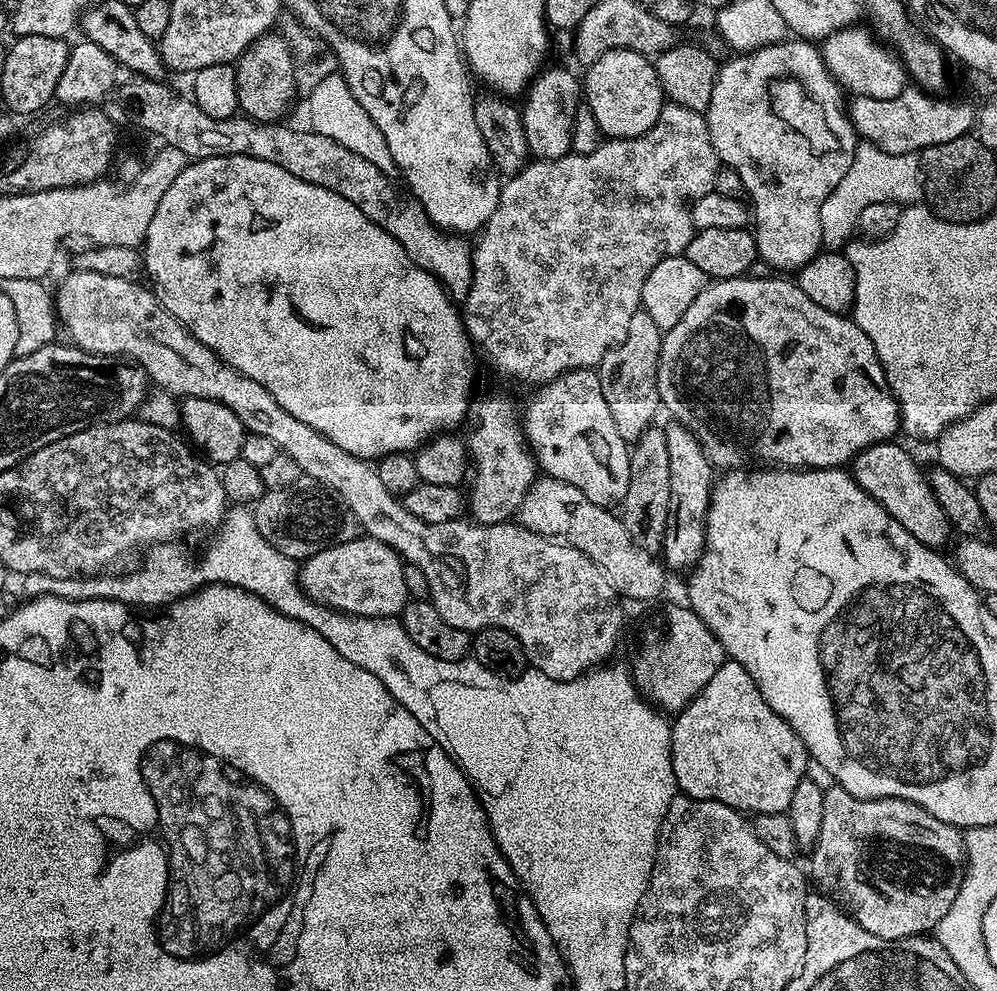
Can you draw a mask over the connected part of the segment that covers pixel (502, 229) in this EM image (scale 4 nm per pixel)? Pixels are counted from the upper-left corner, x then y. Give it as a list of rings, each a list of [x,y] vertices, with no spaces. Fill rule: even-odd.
[[[671,102],[665,103],[664,109],[658,114],[658,122],[654,122],[654,126],[650,130],[646,130],[646,134],[642,134],[638,138],[630,138],[629,140],[613,140],[605,139],[598,146],[598,150],[594,150],[590,154],[569,154],[558,158],[557,160],[536,160],[529,163],[516,175],[509,175],[507,179],[501,183],[500,197],[498,198],[498,206],[494,210],[494,214],[490,216],[484,224],[482,231],[479,233],[478,239],[475,241],[472,250],[472,285],[470,286],[470,294],[462,302],[462,319],[464,329],[468,332],[468,338],[472,341],[477,349],[484,351],[484,356],[501,372],[504,376],[509,376],[512,380],[521,380],[524,384],[532,384],[531,386],[539,386],[548,383],[548,381],[560,376],[563,372],[572,372],[575,368],[590,368],[595,369],[601,362],[604,361],[604,355],[615,349],[616,345],[622,342],[622,338],[626,338],[626,330],[630,327],[630,318],[634,318],[634,314],[641,311],[642,288],[646,283],[646,278],[649,277],[654,266],[658,266],[663,259],[671,256],[683,256],[688,251],[690,242],[694,235],[692,227],[692,207],[694,202],[698,202],[698,198],[702,198],[706,194],[710,194],[716,186],[716,175],[722,167],[720,159],[716,157],[714,150],[714,142],[710,142],[710,130],[705,113],[695,112],[694,110],[686,110],[686,106],[678,106]]]

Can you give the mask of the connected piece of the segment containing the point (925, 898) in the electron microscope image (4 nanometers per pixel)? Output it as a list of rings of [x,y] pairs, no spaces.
[[[832,786],[832,789],[829,787],[824,793],[822,830],[818,830],[818,838],[810,849],[810,855],[812,855],[813,876],[811,876],[811,879],[814,884],[814,879],[816,879],[817,885],[815,884],[815,887],[828,899],[836,901],[841,909],[847,912],[852,919],[857,920],[867,932],[883,940],[905,940],[911,936],[923,936],[931,933],[936,925],[942,922],[942,918],[946,918],[946,910],[950,910],[950,906],[960,889],[960,883],[964,881],[964,873],[966,871],[964,837],[961,829],[955,828],[953,824],[947,824],[938,818],[934,818],[923,806],[909,800],[903,800],[902,798],[863,800],[862,798],[854,798],[854,794],[850,794],[845,788],[839,786]]]

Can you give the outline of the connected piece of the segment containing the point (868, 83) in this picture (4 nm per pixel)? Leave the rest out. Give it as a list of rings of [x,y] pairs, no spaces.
[[[860,27],[839,28],[824,37],[819,50],[826,62],[826,70],[830,70],[833,78],[852,96],[873,96],[885,100],[887,96],[902,94],[906,86],[904,65],[867,27]]]

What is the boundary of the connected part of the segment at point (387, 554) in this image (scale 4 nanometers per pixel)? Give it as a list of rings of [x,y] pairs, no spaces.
[[[361,534],[350,542],[342,542],[338,546],[330,546],[310,559],[303,561],[298,568],[298,579],[304,592],[312,600],[319,600],[337,612],[347,612],[350,616],[386,616],[396,618],[403,613],[404,605],[410,597],[403,578],[405,561],[399,552],[395,552],[389,544],[383,544],[373,536]]]

